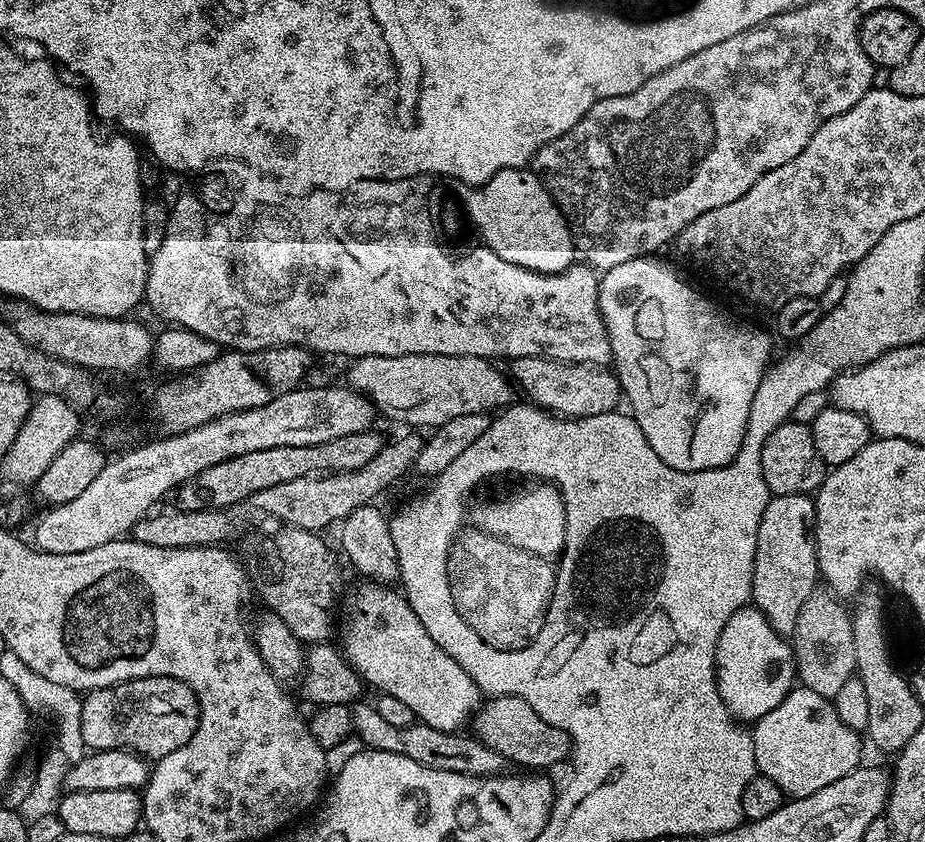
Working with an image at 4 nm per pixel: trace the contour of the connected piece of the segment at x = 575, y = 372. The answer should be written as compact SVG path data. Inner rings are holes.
M523 356L511 361L510 376L519 391L528 395L525 397L531 403L553 416L577 420L594 414L615 412L622 404L620 379L615 371L604 366L563 364L561 360L551 360L545 356Z

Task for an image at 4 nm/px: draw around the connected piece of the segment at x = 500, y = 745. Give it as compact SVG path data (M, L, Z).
M493 696L483 701L478 715L471 721L471 731L490 750L498 750L509 765L521 764L524 770L548 770L569 759L572 740L558 726L550 726L517 696Z

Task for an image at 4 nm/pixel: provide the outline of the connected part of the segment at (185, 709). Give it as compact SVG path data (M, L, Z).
M165 676L138 678L109 688L95 688L83 697L83 701L82 738L85 749L122 748L149 762L174 754L178 746L186 746L200 721L196 692L190 690L186 682Z

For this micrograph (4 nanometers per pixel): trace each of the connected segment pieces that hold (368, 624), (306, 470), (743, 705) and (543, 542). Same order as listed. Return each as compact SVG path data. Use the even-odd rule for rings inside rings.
M360 583L364 584L353 590L348 600L348 613L342 616L338 628L338 644L344 659L350 662L369 689L377 688L377 693L399 698L406 706L410 706L419 723L443 732L461 731L481 707L480 688L472 681L470 674L466 674L466 670L462 670L462 666L458 666L458 662L454 662L454 658L450 658L450 654L446 654L446 650L442 650L442 646L438 646L430 634L426 634L426 626L422 626L422 622L418 622L418 614L410 610L410 602L404 597L403 591L386 584Z
M376 430L346 434L346 438L334 438L334 442L322 442L318 446L274 446L270 450L254 450L254 454L242 454L226 462L218 462L197 474L194 480L180 485L179 511L200 512L204 508L229 508L242 502L258 490L270 490L281 482L294 482L294 478L315 477L330 472L354 472L362 470L374 454L383 450L386 443Z
M755 606L739 608L726 622L716 647L716 685L729 713L740 722L758 721L786 698L795 680L791 643L772 629Z
M536 482L534 486L520 490L502 502L487 503L483 514L485 527L508 536L512 542L532 548L540 554L552 554L563 550L565 544L565 502L555 485Z

